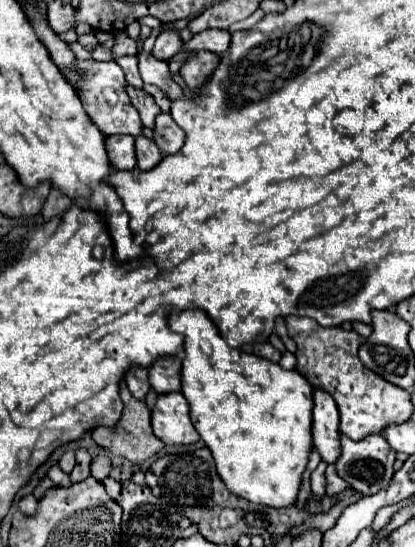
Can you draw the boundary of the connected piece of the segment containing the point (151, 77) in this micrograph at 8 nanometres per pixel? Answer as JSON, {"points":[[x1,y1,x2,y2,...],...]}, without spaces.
{"points":[[144,51,138,55,138,59,140,59,140,75,142,75,144,83,152,83,152,85,160,87,162,91,166,91,170,101,182,99,182,95,184,95,182,87,176,81,172,81,166,61,154,59,150,53,144,53]]}

